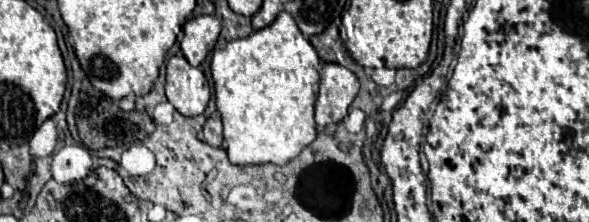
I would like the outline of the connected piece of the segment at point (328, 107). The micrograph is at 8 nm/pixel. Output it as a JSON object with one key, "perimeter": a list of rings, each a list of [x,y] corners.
{"perimeter":[[[326,64],[320,72],[320,94],[314,104],[318,128],[342,122],[356,94],[358,78],[340,64]]]}

